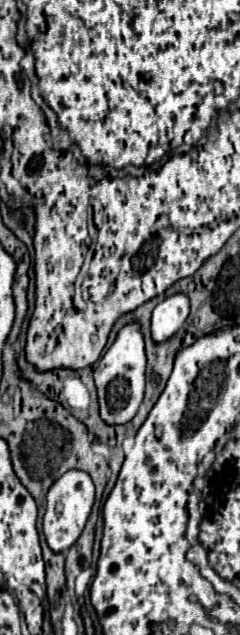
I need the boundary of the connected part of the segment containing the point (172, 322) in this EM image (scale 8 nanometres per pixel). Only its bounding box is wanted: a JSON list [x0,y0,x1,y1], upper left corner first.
[151,293,189,343]

